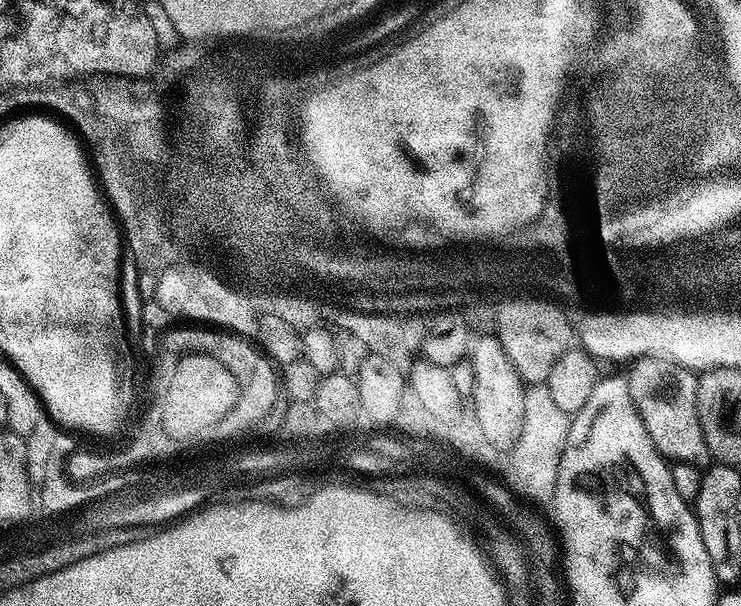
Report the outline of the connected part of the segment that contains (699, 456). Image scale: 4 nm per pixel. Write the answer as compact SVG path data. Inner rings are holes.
M650 357L631 361L628 369L626 379L634 406L646 426L646 434L650 434L650 442L654 442L664 459L693 464L701 470L709 467L713 459L699 424L697 373L662 358Z

